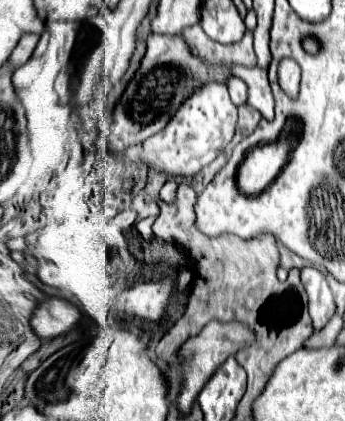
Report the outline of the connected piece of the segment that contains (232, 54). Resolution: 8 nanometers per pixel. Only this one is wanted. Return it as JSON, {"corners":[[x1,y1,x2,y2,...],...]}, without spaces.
{"corners":[[199,25,185,27,179,35,187,41,191,53,207,65,225,65,225,67,231,67,231,65,255,67,257,65,257,59,253,53,253,33,251,31,247,31,245,37,233,45,221,45,217,41,211,41,201,31]]}

